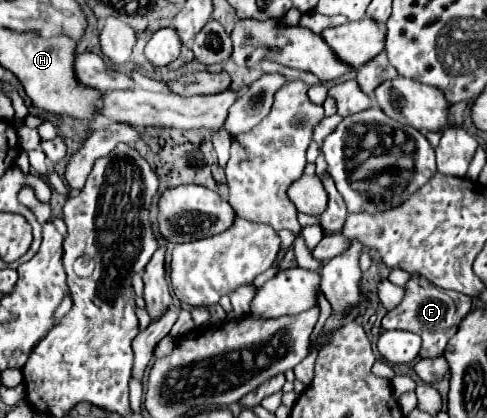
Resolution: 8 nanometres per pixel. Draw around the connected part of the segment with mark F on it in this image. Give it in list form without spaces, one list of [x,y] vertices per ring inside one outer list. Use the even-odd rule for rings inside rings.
[[[411,276],[409,282],[405,284],[405,298],[401,300],[399,306],[395,306],[391,312],[385,314],[381,326],[383,330],[409,330],[409,332],[413,332],[411,326],[415,326],[415,334],[419,334],[423,340],[419,358],[435,358],[443,354],[447,342],[457,332],[459,322],[465,318],[465,314],[469,314],[469,310],[471,310],[469,296],[435,288],[435,284],[423,280],[423,276]]]

